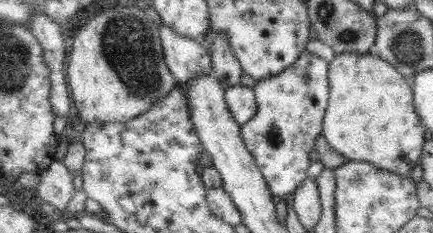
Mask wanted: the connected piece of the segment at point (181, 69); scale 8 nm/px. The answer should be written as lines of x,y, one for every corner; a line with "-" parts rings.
164,23
160,25
160,37
167,66
179,84
187,84
196,76
214,70
210,50
199,42
179,34

